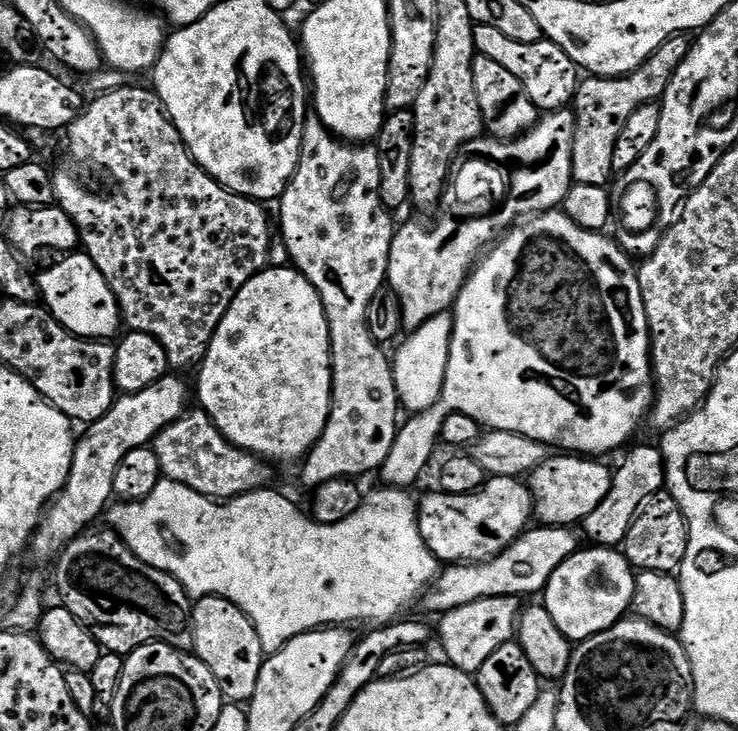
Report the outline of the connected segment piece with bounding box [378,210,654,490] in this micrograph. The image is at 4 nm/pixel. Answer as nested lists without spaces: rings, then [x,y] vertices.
[[[563,210],[537,212],[521,219],[515,226],[509,227],[479,257],[478,263],[473,267],[468,281],[462,286],[455,305],[451,309],[452,337],[448,351],[442,403],[435,404],[424,412],[409,415],[399,425],[394,438],[394,446],[390,446],[390,454],[386,454],[386,462],[378,469],[378,476],[384,479],[381,481],[385,485],[405,490],[413,487],[411,484],[423,474],[424,467],[427,466],[428,459],[432,456],[432,443],[440,440],[440,431],[446,422],[449,410],[466,414],[466,418],[474,418],[474,422],[485,429],[522,434],[526,438],[534,438],[539,444],[545,446],[553,444],[556,447],[553,449],[589,458],[600,458],[605,455],[603,452],[612,452],[615,448],[622,447],[639,430],[640,423],[643,420],[645,423],[649,419],[654,399],[652,343],[648,333],[646,306],[642,302],[638,268],[633,257],[629,256],[613,237],[611,240],[606,235],[603,231],[592,231],[576,225]]]

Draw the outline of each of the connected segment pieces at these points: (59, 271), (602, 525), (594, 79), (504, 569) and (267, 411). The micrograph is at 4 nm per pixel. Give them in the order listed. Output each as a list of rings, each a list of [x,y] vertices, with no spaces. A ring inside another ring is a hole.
[[[76,250],[60,258],[44,273],[39,273],[40,300],[48,313],[66,330],[83,340],[103,340],[112,342],[121,335],[122,321],[120,307],[114,290],[102,278],[102,270],[94,266],[94,262],[83,250]]]
[[[644,444],[641,448],[636,448],[612,473],[612,485],[610,486],[610,494],[606,494],[606,498],[602,502],[602,506],[598,506],[598,510],[594,510],[594,514],[590,514],[582,521],[583,535],[589,536],[593,545],[602,548],[615,548],[623,545],[626,534],[630,530],[630,526],[634,522],[634,518],[638,514],[640,504],[646,502],[646,498],[650,498],[650,494],[661,491],[666,484],[666,469],[664,466],[664,456],[660,453],[659,447]]]
[[[688,34],[671,36],[638,70],[625,76],[593,76],[581,79],[576,89],[574,111],[576,129],[572,143],[572,178],[577,184],[605,187],[607,180],[614,176],[614,146],[618,142],[618,134],[622,134],[622,126],[626,126],[630,114],[638,110],[638,106],[659,101],[663,97],[666,86],[670,86],[672,76],[682,66],[686,54],[692,48],[693,37]]]
[[[532,526],[523,532],[511,546],[502,550],[489,560],[477,564],[449,564],[428,585],[422,596],[422,605],[428,612],[443,614],[458,606],[466,606],[466,602],[478,602],[478,598],[498,598],[499,596],[519,596],[527,598],[543,593],[550,582],[554,570],[566,562],[582,547],[579,535],[575,536],[571,527],[550,528]]]
[[[269,266],[260,272],[234,298],[230,310],[218,322],[218,330],[214,330],[214,338],[206,350],[204,359],[198,365],[200,377],[194,380],[194,396],[200,399],[199,407],[218,426],[218,430],[234,446],[242,450],[252,452],[262,460],[275,462],[277,465],[288,464],[291,460],[303,461],[304,457],[311,452],[312,447],[322,438],[326,430],[326,422],[330,418],[330,406],[332,405],[332,347],[330,346],[330,330],[328,329],[328,319],[322,306],[322,298],[318,290],[301,272],[297,272],[295,267],[273,267]]]

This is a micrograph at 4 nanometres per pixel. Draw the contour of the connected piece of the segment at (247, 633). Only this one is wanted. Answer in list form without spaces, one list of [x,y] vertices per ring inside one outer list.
[[[201,595],[192,605],[192,648],[210,674],[214,674],[225,701],[247,705],[258,686],[258,674],[266,659],[258,630],[254,630],[250,618],[226,598]]]

